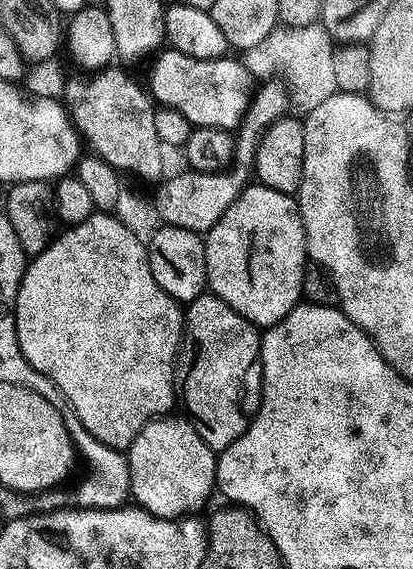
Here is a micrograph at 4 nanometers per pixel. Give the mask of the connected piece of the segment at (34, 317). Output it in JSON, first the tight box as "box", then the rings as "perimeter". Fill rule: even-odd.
{"box":[16,213,184,452],"perimeter":[[[94,213],[86,217],[86,221],[64,229],[61,235],[59,232],[42,253],[31,256],[30,262],[25,266],[16,298],[16,332],[18,345],[26,361],[30,361],[34,370],[45,375],[63,393],[74,413],[78,413],[78,421],[82,421],[82,425],[86,425],[86,429],[90,429],[90,433],[94,433],[98,441],[110,445],[116,451],[127,452],[134,437],[142,433],[150,420],[167,416],[171,412],[168,410],[177,406],[176,360],[184,334],[184,313],[181,304],[177,303],[174,297],[170,297],[170,293],[166,293],[166,289],[162,289],[158,281],[154,281],[154,273],[150,273],[146,244],[138,241],[115,214]]]}

